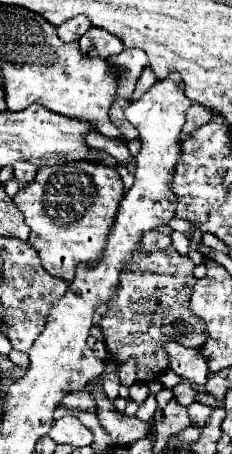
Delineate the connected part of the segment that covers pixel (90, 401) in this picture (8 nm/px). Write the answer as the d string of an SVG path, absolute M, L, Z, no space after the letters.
M102 380L88 382L82 390L66 394L66 398L62 398L60 406L66 408L66 410L80 410L80 412L92 412L92 414L96 414L98 406L96 406L96 400L92 398L92 390L94 388L102 388Z

